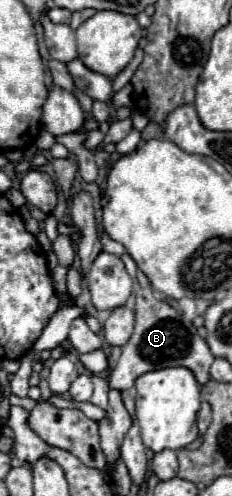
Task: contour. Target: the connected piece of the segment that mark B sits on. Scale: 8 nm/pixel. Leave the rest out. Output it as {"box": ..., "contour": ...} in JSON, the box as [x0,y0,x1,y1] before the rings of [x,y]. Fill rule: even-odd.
{"box":[109,270,215,390],"contour":[[[141,270],[131,272],[131,278],[133,278],[133,292],[137,296],[135,332],[133,332],[131,340],[123,346],[123,354],[111,372],[109,386],[117,388],[117,390],[129,390],[141,374],[169,368],[169,366],[189,368],[193,372],[193,376],[197,378],[199,386],[207,386],[207,382],[211,378],[209,368],[215,360],[207,342],[197,334],[197,328],[191,322],[183,320],[183,316],[177,310],[173,310],[167,302],[153,298],[153,288]]]}

